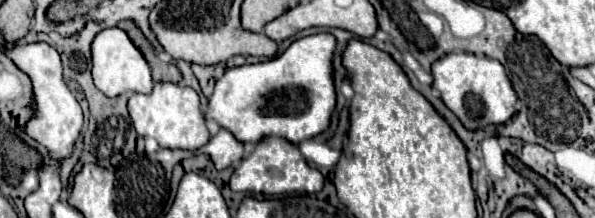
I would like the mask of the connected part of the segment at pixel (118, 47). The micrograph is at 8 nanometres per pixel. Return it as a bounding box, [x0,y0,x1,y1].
[92,28,152,98]

